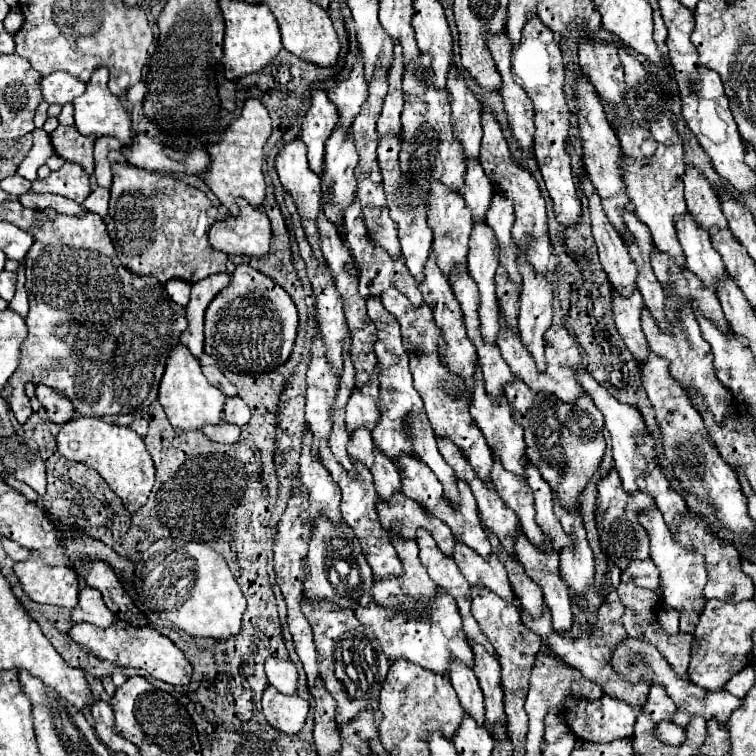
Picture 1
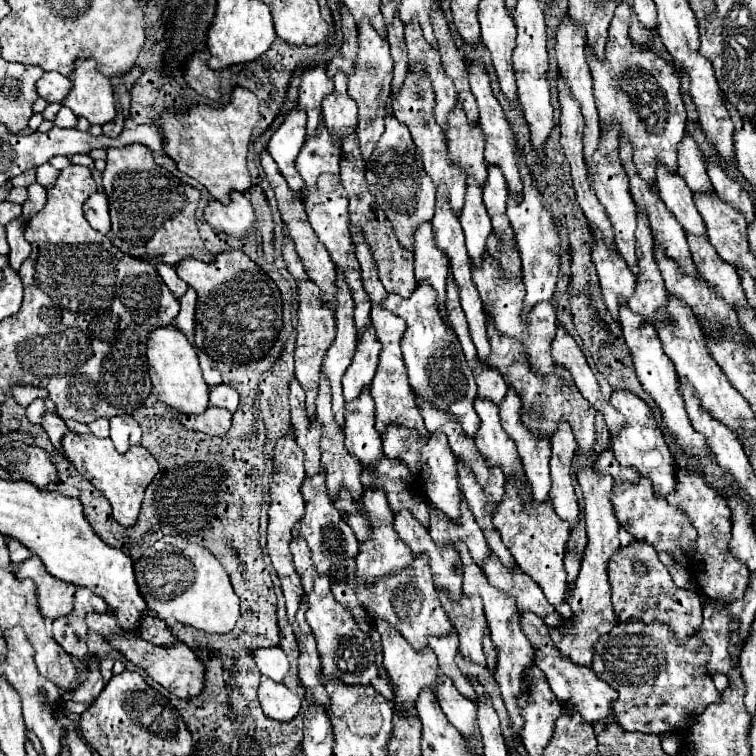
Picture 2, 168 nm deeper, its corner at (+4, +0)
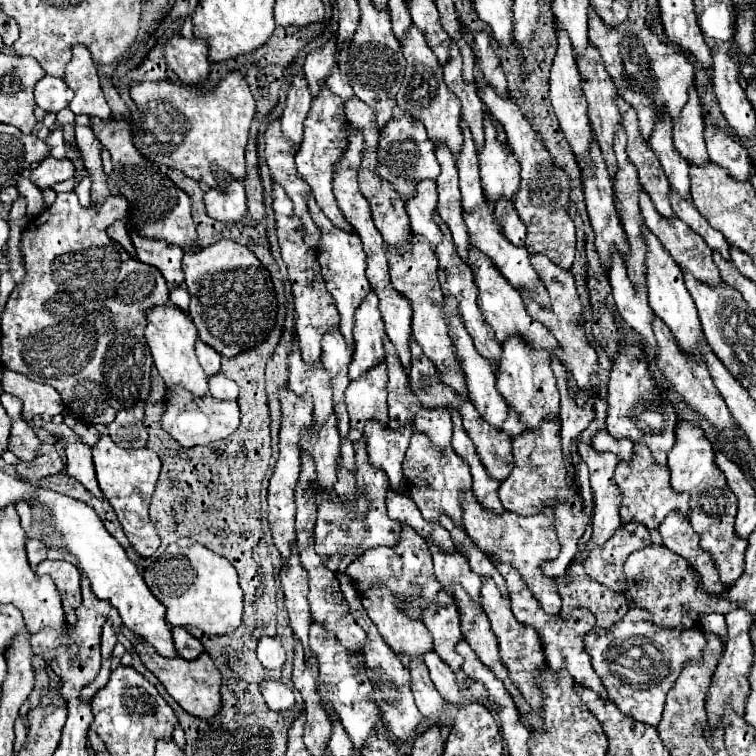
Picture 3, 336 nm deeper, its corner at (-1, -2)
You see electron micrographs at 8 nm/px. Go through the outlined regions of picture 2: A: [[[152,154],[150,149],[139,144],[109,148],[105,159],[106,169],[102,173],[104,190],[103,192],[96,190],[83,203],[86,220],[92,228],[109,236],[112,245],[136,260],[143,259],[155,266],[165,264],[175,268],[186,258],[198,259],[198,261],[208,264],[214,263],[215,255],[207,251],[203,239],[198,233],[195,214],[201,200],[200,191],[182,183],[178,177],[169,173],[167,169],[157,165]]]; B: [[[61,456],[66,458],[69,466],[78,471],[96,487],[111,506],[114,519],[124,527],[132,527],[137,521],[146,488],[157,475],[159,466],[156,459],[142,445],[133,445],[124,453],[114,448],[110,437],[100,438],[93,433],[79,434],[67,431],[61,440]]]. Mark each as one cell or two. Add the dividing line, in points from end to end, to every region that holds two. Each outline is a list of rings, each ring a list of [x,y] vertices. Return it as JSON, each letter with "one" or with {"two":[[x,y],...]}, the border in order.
{"A":{"two":[[104,191],[110,217],[109,235]]},"B":"one"}

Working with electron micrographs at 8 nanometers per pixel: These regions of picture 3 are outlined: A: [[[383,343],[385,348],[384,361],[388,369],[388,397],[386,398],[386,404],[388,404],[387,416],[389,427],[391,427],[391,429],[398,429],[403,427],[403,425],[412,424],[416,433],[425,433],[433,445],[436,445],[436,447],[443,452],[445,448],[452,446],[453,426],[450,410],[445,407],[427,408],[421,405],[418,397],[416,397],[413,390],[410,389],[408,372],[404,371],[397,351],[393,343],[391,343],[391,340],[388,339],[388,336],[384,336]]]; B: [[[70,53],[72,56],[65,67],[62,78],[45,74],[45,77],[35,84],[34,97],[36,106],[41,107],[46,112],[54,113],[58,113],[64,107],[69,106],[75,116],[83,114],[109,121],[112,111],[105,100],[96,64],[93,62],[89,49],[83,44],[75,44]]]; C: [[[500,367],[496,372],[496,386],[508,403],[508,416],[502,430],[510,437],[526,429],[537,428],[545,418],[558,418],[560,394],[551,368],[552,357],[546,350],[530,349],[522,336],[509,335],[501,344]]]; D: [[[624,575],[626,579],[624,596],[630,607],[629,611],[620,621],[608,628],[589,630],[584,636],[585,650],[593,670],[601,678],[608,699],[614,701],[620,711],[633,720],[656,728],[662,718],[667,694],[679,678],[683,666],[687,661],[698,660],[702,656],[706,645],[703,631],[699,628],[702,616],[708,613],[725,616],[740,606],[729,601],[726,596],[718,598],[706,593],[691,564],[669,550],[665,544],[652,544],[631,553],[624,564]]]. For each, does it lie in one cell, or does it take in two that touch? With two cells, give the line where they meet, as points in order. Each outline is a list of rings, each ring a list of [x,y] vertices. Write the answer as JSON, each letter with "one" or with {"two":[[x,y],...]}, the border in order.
{"A":"one","B":{"two":[[62,77],[62,80],[73,93],[72,98],[67,103],[68,105]]},"C":{"two":[[508,406],[518,414],[519,420],[526,428]]},"D":{"two":[[630,609],[634,607],[642,608],[659,627],[680,629],[698,627]]}}

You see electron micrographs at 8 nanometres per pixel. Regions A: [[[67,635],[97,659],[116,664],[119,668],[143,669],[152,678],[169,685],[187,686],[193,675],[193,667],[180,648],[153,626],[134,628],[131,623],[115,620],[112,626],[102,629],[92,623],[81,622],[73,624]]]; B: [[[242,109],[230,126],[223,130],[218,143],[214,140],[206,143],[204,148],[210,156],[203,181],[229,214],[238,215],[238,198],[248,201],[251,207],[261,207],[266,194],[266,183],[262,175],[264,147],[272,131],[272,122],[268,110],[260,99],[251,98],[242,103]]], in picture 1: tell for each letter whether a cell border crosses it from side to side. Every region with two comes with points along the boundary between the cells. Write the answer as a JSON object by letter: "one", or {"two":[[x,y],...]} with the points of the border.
{"A":"one","B":"one"}

